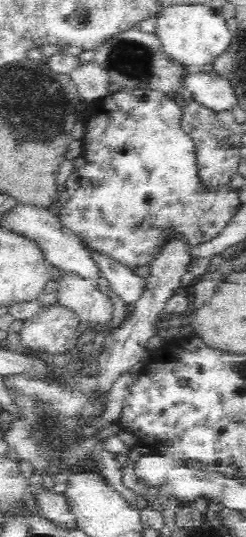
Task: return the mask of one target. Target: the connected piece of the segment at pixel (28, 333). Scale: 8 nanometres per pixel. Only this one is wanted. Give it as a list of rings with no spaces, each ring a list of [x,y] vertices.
[[[55,305],[40,311],[23,323],[19,334],[26,348],[46,351],[50,354],[73,349],[77,342],[77,320],[67,309]]]

